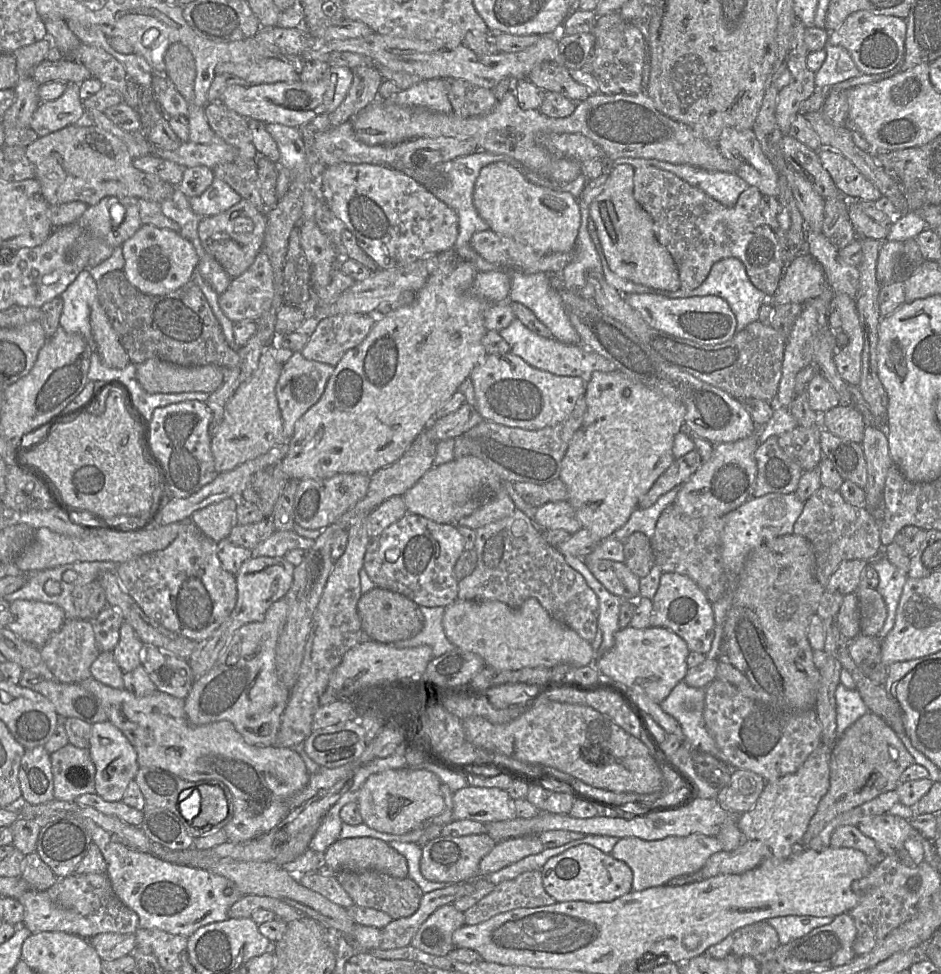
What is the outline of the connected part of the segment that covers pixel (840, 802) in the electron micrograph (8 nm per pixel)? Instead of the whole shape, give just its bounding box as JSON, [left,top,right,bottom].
[799,712,914,845]

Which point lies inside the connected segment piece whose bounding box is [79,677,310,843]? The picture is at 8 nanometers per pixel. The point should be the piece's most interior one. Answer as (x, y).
(262, 779)

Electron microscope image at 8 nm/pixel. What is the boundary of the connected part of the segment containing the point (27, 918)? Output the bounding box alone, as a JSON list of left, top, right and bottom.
[17,873,139,939]

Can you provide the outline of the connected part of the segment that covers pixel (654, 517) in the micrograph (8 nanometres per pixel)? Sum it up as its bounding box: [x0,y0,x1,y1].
[614,486,681,543]

